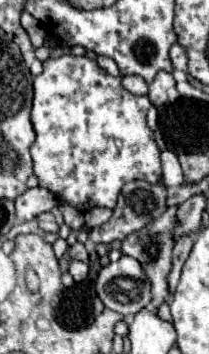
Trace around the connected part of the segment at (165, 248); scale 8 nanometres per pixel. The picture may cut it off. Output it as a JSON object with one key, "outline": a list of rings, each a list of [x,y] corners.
{"outline":[[[168,207],[160,219],[146,225],[140,233],[128,235],[122,241],[122,249],[120,249],[122,255],[132,255],[134,259],[138,259],[138,263],[146,271],[146,277],[150,279],[150,285],[152,285],[152,303],[150,305],[154,309],[158,309],[170,295],[170,291],[168,291],[168,275],[170,275],[170,269],[172,269],[172,249],[174,249],[174,235],[170,235],[170,233],[176,227],[174,221],[178,223],[176,207]]]}

